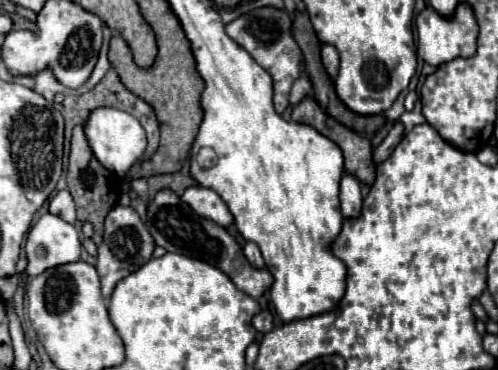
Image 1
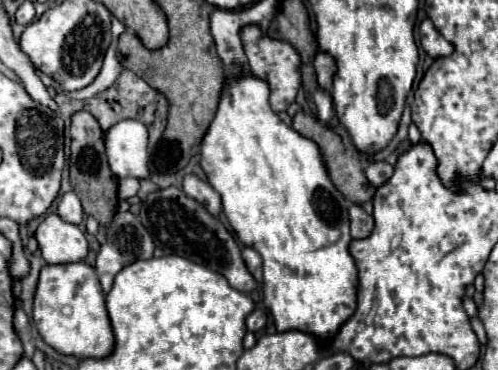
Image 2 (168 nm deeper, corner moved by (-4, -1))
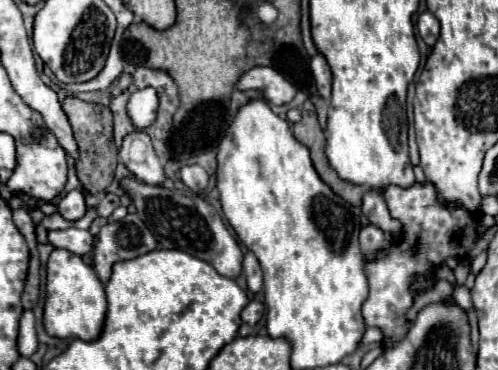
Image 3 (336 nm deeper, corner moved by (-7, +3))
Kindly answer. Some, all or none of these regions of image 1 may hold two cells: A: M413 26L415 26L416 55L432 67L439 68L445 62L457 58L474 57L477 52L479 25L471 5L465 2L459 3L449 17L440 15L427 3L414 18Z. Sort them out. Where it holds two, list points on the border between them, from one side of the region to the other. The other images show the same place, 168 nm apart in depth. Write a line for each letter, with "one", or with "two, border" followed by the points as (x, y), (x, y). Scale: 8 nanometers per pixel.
A: one

